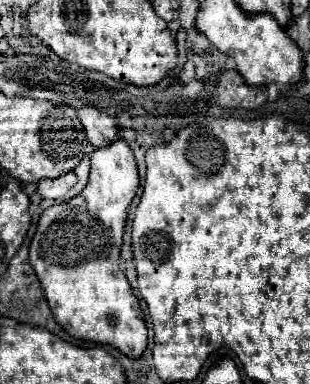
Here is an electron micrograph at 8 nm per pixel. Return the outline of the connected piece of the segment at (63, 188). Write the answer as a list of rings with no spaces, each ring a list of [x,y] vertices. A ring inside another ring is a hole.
[[[70,172],[70,174],[64,174],[60,178],[54,178],[54,180],[40,180],[38,182],[38,194],[42,198],[62,198],[74,184],[76,184],[76,174]]]

